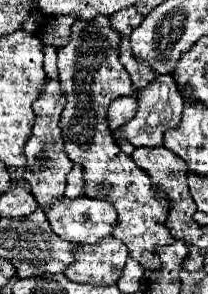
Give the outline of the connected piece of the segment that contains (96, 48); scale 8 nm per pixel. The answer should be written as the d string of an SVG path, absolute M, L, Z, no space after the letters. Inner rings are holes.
M95 16L91 21L73 24L67 46L57 50L57 66L61 88L65 88L65 112L61 114L61 132L65 132L65 154L85 168L85 196L109 200L117 208L117 226L113 238L121 240L129 248L129 256L143 268L159 268L159 260L153 252L159 244L171 244L173 238L167 232L165 218L169 204L151 188L147 172L133 164L117 140L111 136L107 122L109 102L127 94L133 96L133 82L119 62L121 36L113 32L109 16Z

